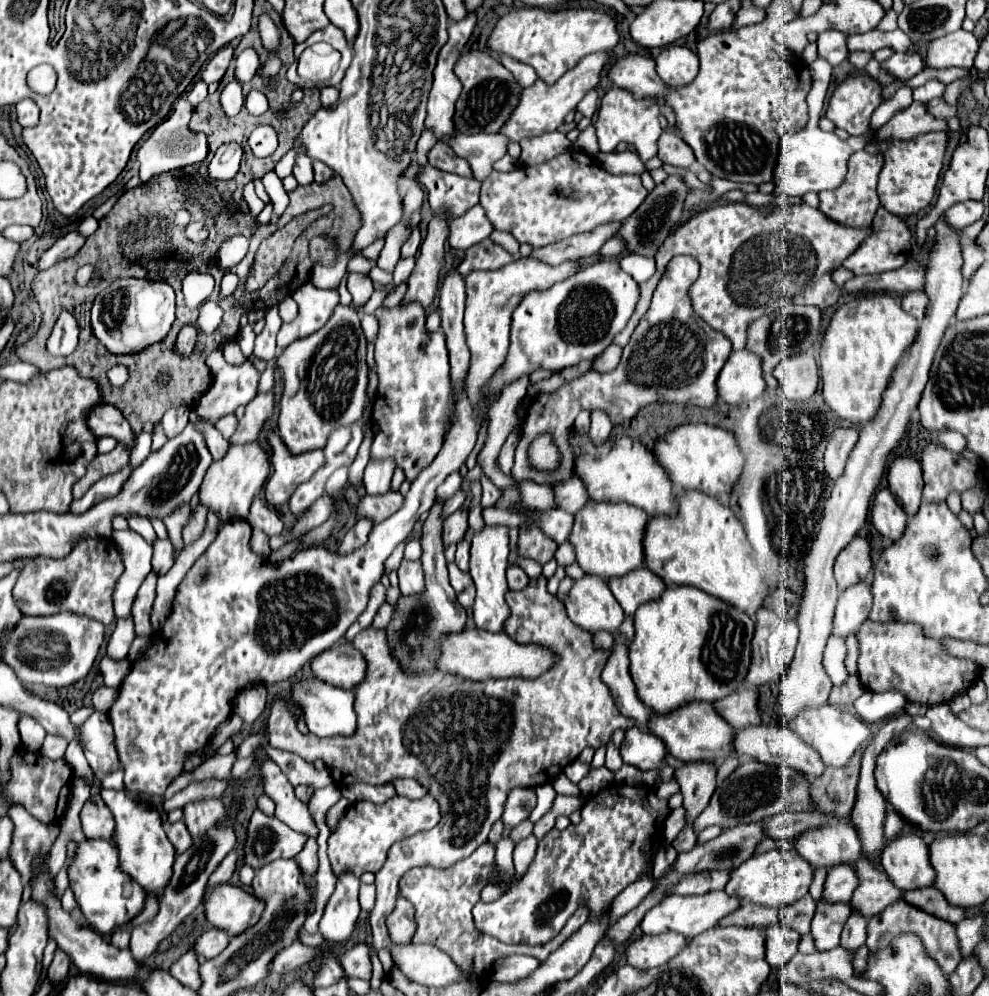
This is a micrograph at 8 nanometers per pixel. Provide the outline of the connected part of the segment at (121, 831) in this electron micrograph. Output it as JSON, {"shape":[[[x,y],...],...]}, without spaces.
{"shape":[[[102,790],[102,800],[110,808],[116,820],[118,832],[114,832],[114,842],[120,848],[120,868],[122,872],[130,874],[146,892],[154,892],[156,898],[162,896],[164,888],[170,884],[172,876],[172,864],[176,858],[174,846],[166,838],[166,832],[162,828],[160,814],[130,798],[126,792],[116,792],[116,790]]]}

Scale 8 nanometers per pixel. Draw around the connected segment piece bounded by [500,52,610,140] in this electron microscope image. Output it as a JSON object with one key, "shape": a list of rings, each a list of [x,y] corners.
{"shape":[[[600,52],[590,54],[578,66],[570,68],[558,82],[544,84],[542,80],[538,80],[538,84],[524,88],[520,92],[518,106],[512,110],[500,134],[504,134],[508,140],[522,140],[522,138],[534,138],[546,132],[554,132],[560,124],[564,124],[564,116],[576,108],[576,104],[584,98],[584,94],[598,86],[600,72],[608,64],[608,60],[610,60],[610,54],[600,54]]]}

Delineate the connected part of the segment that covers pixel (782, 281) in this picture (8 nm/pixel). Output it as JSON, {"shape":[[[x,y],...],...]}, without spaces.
{"shape":[[[724,202],[710,206],[666,238],[656,256],[656,274],[640,284],[636,310],[614,342],[620,346],[628,344],[672,256],[690,254],[700,262],[700,276],[690,288],[696,316],[722,332],[732,342],[734,350],[742,350],[746,346],[746,328],[750,320],[766,312],[776,312],[782,300],[812,304],[820,310],[834,306],[840,298],[840,286],[832,282],[830,274],[866,236],[870,236],[870,232],[872,228],[842,228],[842,224],[830,224],[818,208],[806,204],[780,206],[774,216],[758,216],[758,208],[746,203]]]}

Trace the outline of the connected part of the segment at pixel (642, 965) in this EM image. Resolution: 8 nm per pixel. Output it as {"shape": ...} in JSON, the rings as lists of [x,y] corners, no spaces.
{"shape":[[[666,932],[658,936],[640,936],[628,944],[628,964],[638,970],[648,970],[662,966],[674,956],[678,956],[688,946],[688,940],[682,934]]]}

